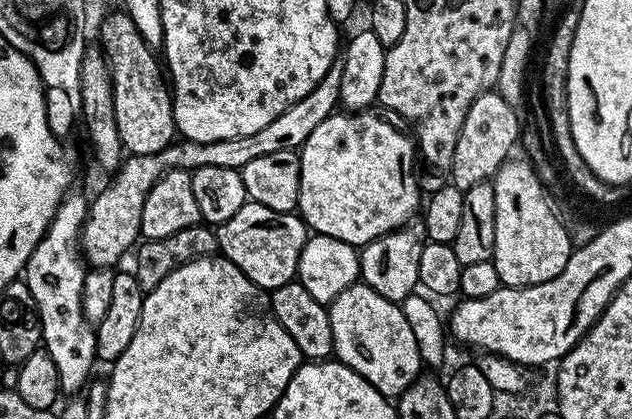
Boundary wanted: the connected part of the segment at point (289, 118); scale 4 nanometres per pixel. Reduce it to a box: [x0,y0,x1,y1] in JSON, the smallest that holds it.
[79,56,343,268]

